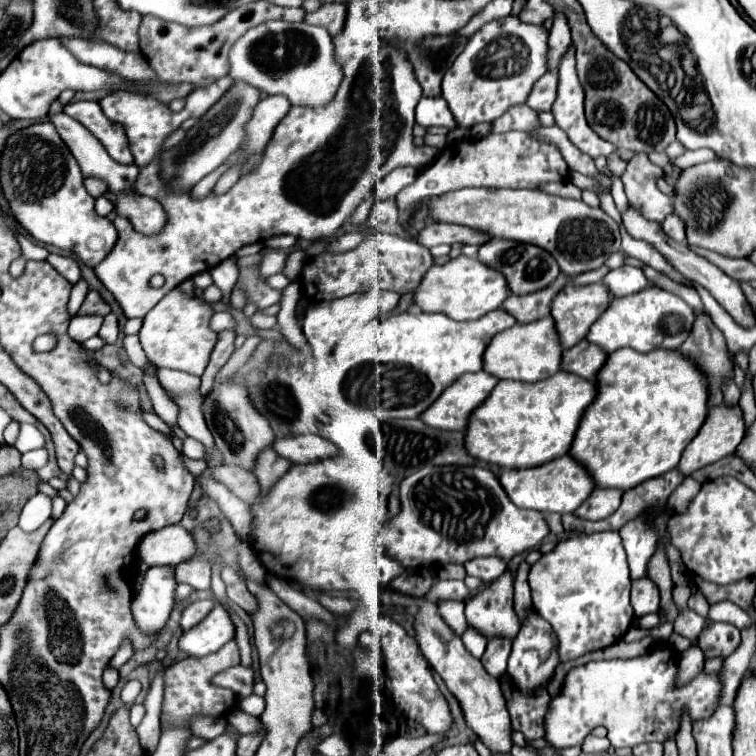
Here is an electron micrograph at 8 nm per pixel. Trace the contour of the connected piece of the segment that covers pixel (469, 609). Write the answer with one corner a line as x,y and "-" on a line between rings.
505,570
495,582
479,590
465,602
467,624
479,630
483,636
515,638
519,632
519,620
513,610
513,574

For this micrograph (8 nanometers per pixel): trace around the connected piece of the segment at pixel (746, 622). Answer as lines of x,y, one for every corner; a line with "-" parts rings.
727,600
711,606
709,618
711,618
713,622
733,624
733,626
739,628
739,630
745,630
745,628
749,628
749,626
753,624
753,620
751,620
743,610
739,610
739,606
735,606
735,604
727,602

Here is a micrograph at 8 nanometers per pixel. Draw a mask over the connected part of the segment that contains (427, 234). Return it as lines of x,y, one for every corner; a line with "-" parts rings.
437,222
437,224
431,224
431,226
423,228
417,234
417,240
425,248
433,248
433,246
439,246
439,244
449,244
451,246
455,242
481,246
481,244
485,244
485,242
491,240
491,234
481,232
481,230
475,230
475,228
469,228
469,226

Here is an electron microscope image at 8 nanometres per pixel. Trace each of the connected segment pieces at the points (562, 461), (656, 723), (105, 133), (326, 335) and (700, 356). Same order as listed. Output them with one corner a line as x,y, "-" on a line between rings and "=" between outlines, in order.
569,454
535,468
503,470
499,480
515,506
539,512
559,512
559,514
575,512
587,500
591,490
595,490
595,480
589,474
589,470
577,460
573,460
=
655,644
653,652
631,660
597,660
573,668
563,692
551,700
545,718
545,740
555,748
577,746
595,726
609,730
609,742
615,748
637,746
643,742
665,742
679,730
679,716
683,706
689,706
691,718
709,718
717,710
721,696
721,682
715,674
699,674
687,686
675,688
677,658
667,644
=
71,102
65,106
67,114
81,122
109,152
109,156
119,164
131,164
131,152
127,134
117,122
111,122
97,102
=
371,290
371,292
365,292
365,294
347,296
343,300
315,302
315,304
311,304
302,320
302,330
305,338
307,338
307,342
309,342
309,346
311,346
311,350
313,350
313,354
315,356
327,356
335,348
339,334
343,334
353,324
369,324
379,314
391,312
393,308
397,308
399,298
401,296
399,294
393,294
393,292
=
697,312
697,320
685,344
677,348
685,356
693,358
701,370
705,370
711,384
711,404
721,404
721,382
731,376
731,358
727,354
727,344
721,330
713,324
707,314

